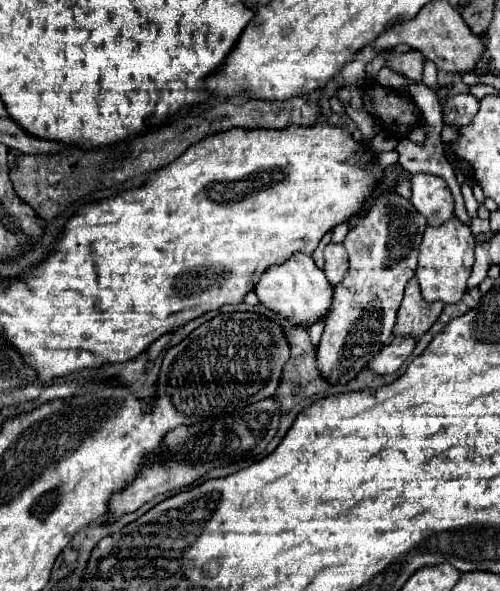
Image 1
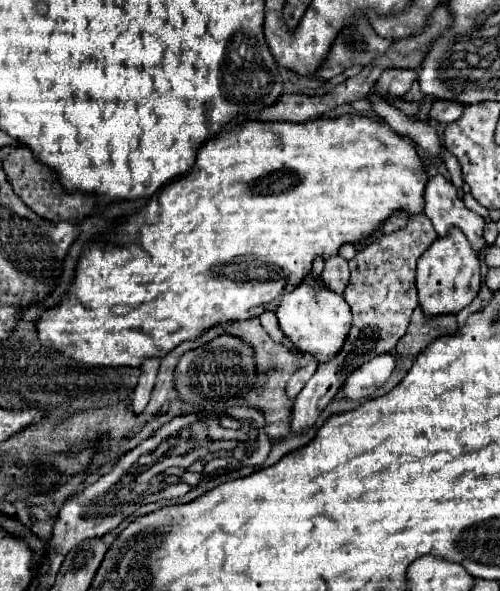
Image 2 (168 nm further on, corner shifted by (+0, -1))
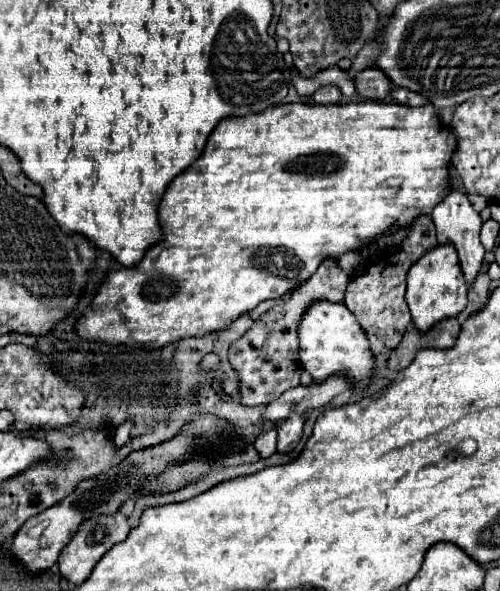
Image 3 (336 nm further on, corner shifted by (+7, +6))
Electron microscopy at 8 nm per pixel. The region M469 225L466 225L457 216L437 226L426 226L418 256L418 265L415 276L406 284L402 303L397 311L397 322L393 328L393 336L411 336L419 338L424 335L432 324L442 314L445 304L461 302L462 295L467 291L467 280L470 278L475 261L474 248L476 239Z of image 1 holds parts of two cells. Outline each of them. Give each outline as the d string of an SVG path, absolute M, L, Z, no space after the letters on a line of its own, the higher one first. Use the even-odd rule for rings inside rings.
M457 216L448 219L442 225L426 226L415 271L415 278L425 301L439 301L442 304L461 302L462 295L467 291L467 280L475 261L474 238L470 226Z
M415 276L406 284L402 303L397 311L397 322L393 336L411 336L419 338L424 335L442 314L445 304L439 301L425 301Z

